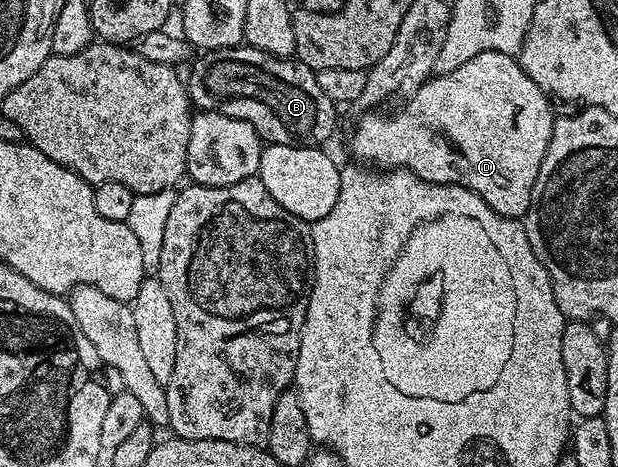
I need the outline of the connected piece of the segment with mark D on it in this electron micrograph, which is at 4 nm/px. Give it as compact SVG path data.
M506 52L478 54L478 58L470 58L470 62L458 66L458 70L433 75L423 86L415 89L411 95L412 97L393 116L383 116L380 110L368 110L363 113L364 117L357 122L356 129L352 132L352 152L360 159L357 161L368 166L375 166L380 170L404 167L409 172L415 172L418 178L422 178L431 184L461 184L463 188L478 193L486 202L486 206L490 206L490 210L513 218L525 216L530 206L534 182L538 178L538 170L542 170L542 162L546 158L546 150L550 146L554 111L552 112L553 101L548 93L537 86L534 78L530 78L526 74L526 70L522 70L519 59L515 55Z

